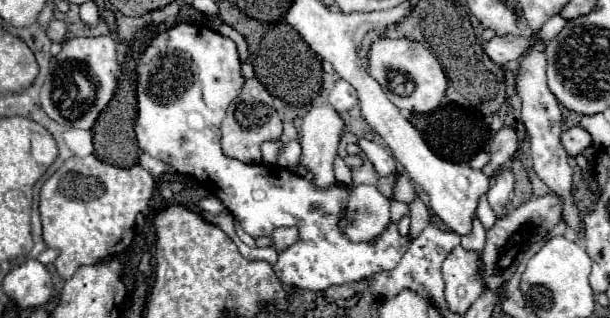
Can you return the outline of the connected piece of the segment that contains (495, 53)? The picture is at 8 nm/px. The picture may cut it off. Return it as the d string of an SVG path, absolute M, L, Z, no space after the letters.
M495 36L489 42L485 42L485 52L487 56L499 64L505 66L511 60L519 60L523 52L527 52L527 48L531 46L531 38L523 38L523 36Z

